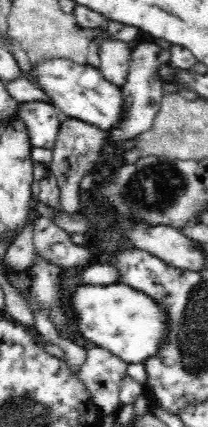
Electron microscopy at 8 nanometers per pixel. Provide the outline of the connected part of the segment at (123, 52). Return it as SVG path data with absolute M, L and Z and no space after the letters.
M109 37L100 44L98 55L100 59L98 68L103 77L111 84L123 87L130 72L131 49L128 43Z

